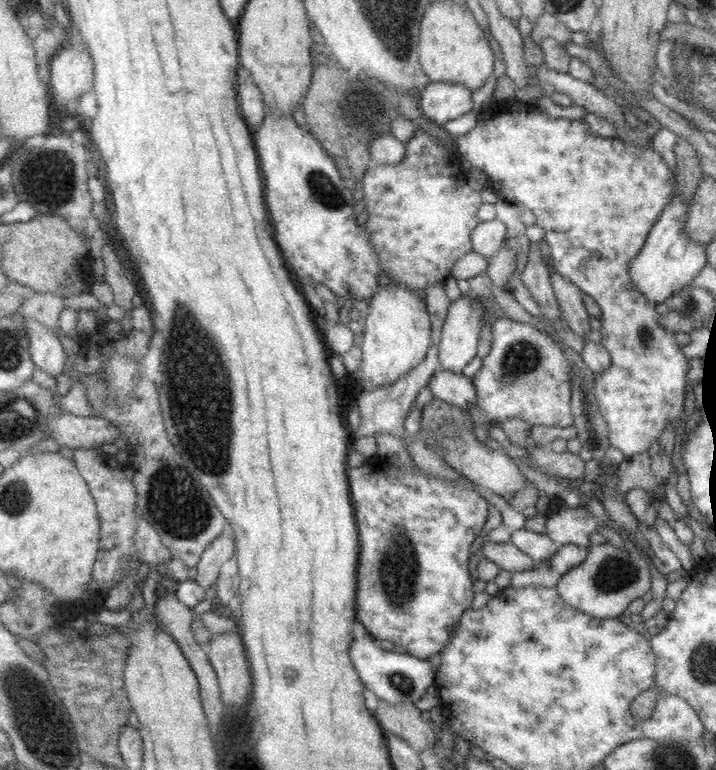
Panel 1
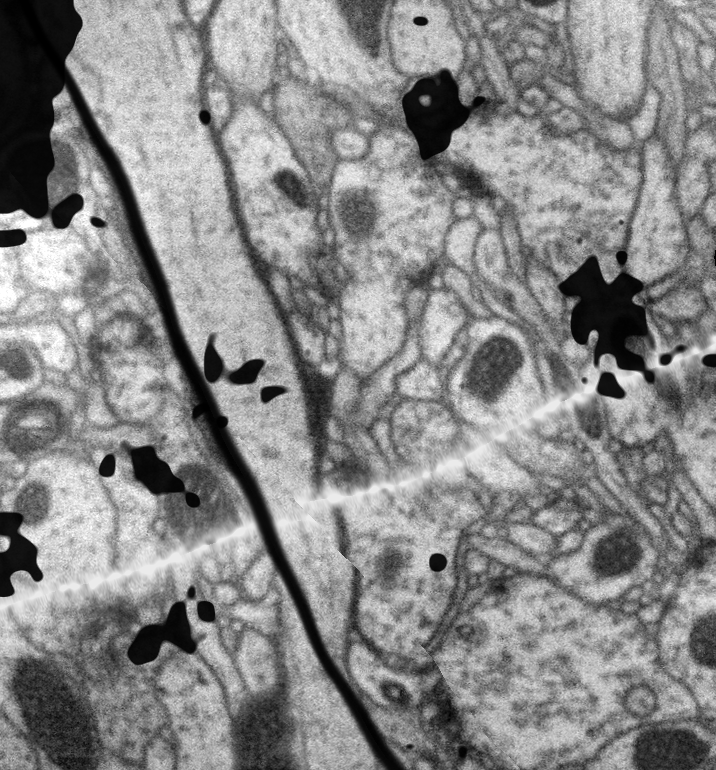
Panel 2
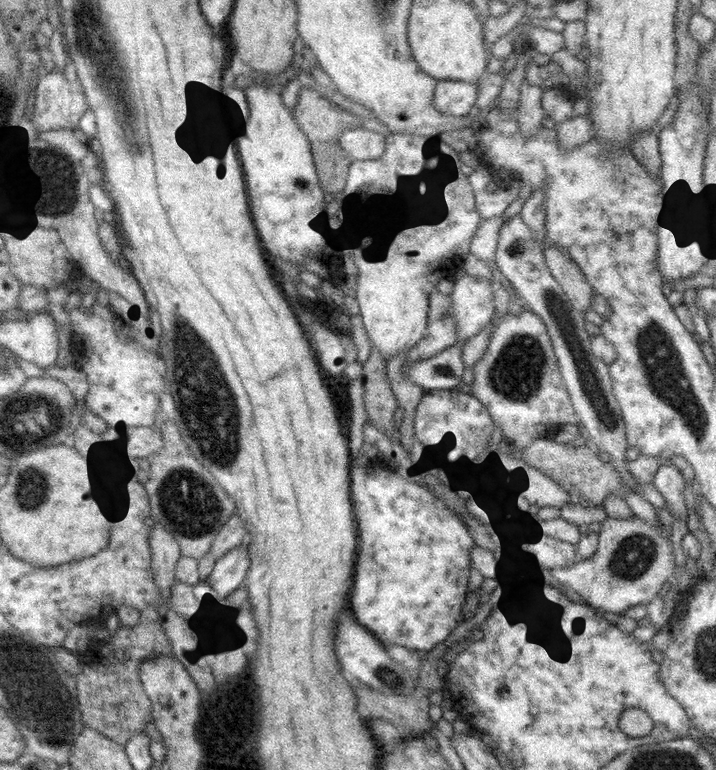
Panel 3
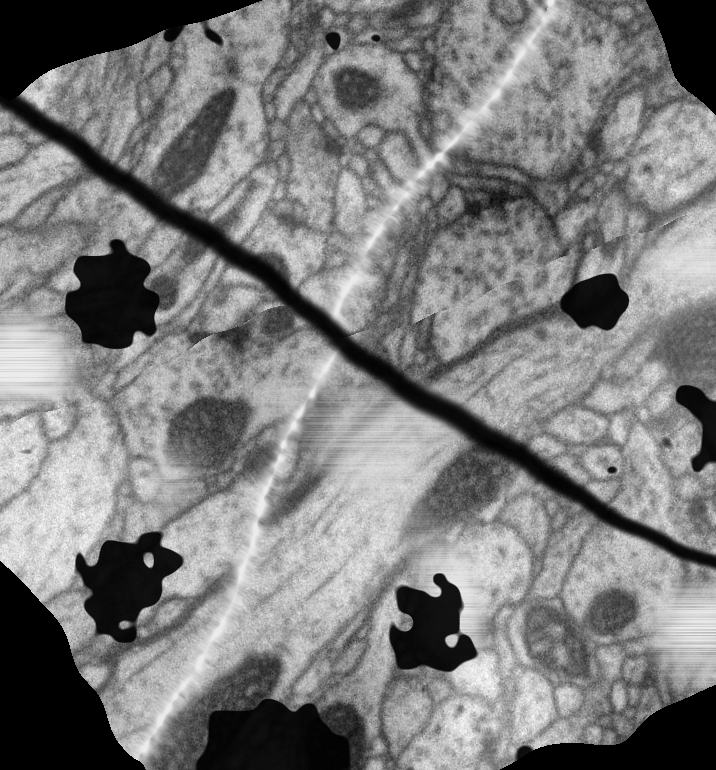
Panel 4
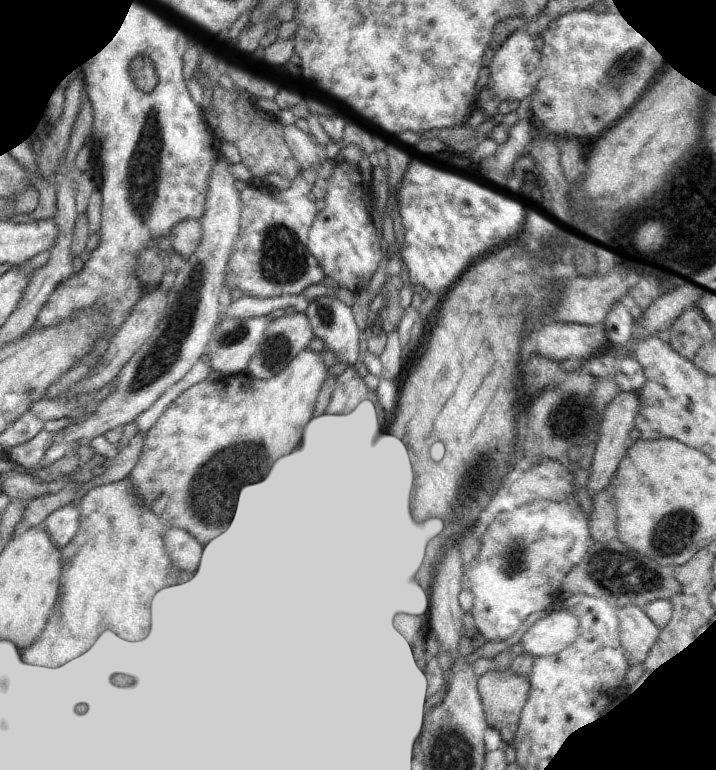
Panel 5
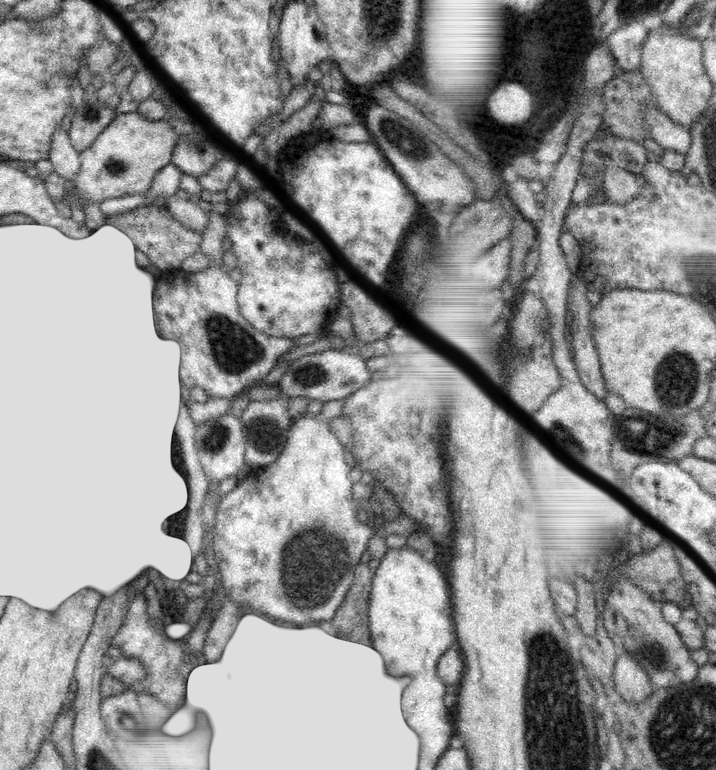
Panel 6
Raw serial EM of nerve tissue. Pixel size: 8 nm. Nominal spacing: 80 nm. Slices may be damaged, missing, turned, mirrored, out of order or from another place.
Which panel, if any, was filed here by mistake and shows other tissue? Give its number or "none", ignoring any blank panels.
none

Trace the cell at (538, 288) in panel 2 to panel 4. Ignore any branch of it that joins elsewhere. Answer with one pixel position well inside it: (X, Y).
(162, 244)

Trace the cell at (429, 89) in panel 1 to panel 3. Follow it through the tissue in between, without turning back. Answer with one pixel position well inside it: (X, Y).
(454, 98)

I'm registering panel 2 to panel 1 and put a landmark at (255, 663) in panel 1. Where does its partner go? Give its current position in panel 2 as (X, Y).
(283, 665)

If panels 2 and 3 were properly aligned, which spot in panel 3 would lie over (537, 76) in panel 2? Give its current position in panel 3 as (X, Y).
(559, 80)

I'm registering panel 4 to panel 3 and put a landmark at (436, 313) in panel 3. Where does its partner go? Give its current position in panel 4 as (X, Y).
(283, 326)

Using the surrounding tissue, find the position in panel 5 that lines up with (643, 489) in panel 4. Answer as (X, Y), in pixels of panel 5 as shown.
(668, 383)

